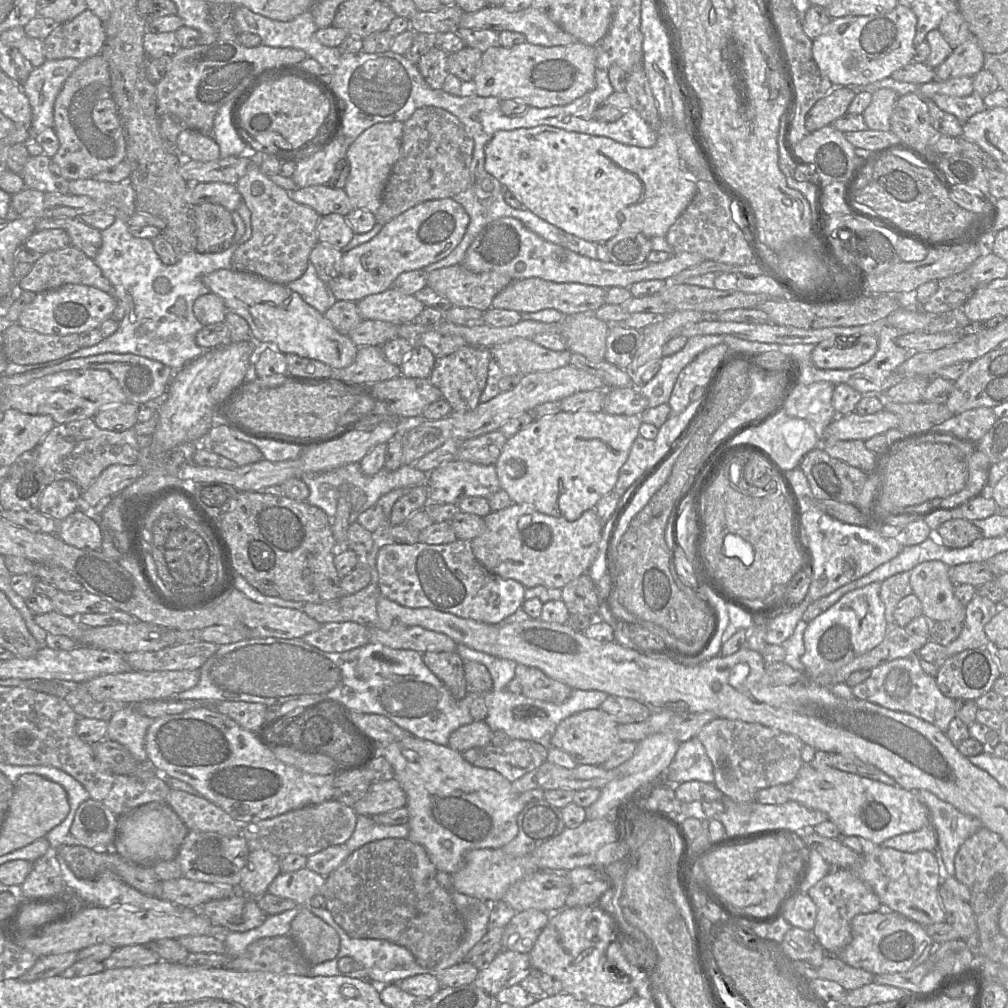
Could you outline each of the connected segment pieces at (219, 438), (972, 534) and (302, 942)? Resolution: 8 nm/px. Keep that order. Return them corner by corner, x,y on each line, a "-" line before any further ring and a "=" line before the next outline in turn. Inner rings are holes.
227,425
212,426
201,439
200,447
228,458
238,466
253,464
263,459
255,445
238,440
=
954,518
942,523
936,533
939,541
949,548
964,548
983,537
981,531
964,518
=
306,906
299,907
299,912
291,922
289,936
312,966
334,959
340,946
337,932

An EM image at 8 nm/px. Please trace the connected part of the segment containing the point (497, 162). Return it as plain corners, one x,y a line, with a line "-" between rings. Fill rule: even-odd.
662,121
657,131
657,142
650,148
625,145
604,136
594,136
585,133
566,131
553,126
540,125
534,128
498,130
485,145
484,153
485,170
516,196
524,207
522,209
531,211
539,218
567,233
594,243
605,243
615,235
623,232
642,233
649,239
656,236
665,237
669,228
685,211
697,192
696,184
688,180
685,176
685,165
681,161
675,141
675,127
671,123
663,123

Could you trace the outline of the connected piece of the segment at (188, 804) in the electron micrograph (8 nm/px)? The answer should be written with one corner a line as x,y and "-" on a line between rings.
171,789
167,804
175,811
189,830
214,832
224,836
238,836
242,825
222,808
198,794

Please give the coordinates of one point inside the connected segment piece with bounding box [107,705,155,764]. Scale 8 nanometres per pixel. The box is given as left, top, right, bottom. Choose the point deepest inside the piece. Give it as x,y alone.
127,726

